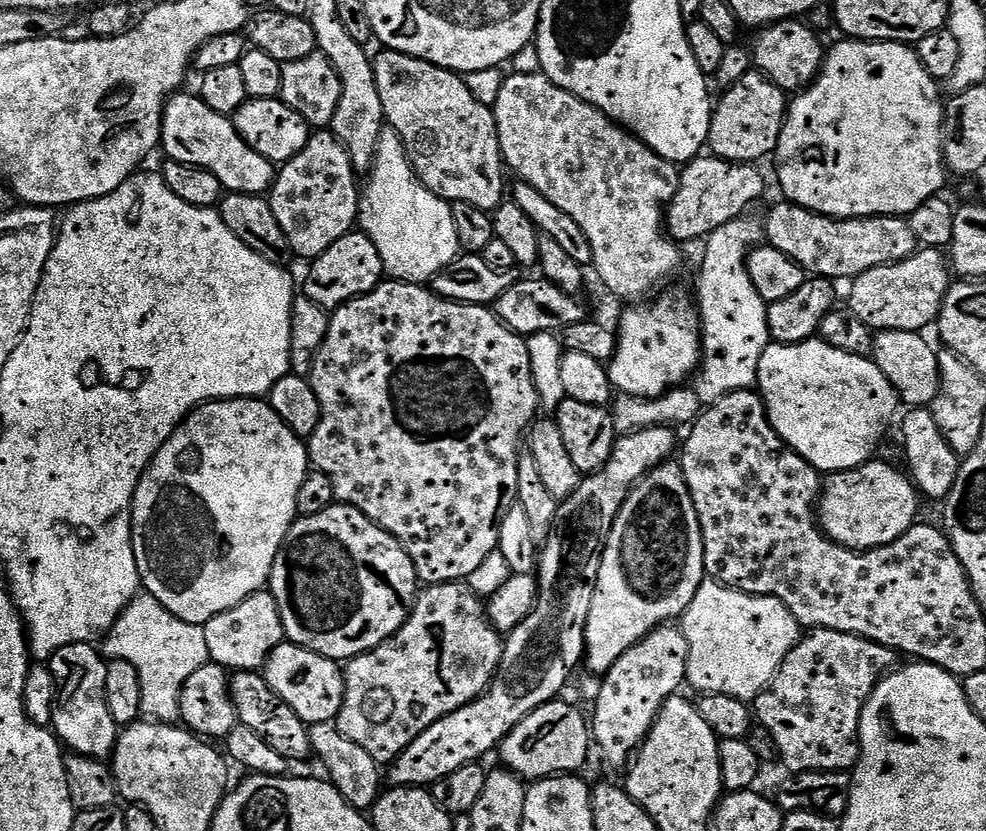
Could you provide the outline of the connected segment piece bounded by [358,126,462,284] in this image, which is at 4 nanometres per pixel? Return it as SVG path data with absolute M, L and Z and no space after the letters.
M385 126L380 135L376 160L372 164L371 172L367 173L360 198L359 227L364 235L378 246L378 254L382 258L385 273L393 280L401 280L407 284L424 284L431 282L441 270L450 266L456 257L461 255L462 249L458 242L458 233L454 231L454 214L452 204L435 196L429 188L421 182L418 174L412 168L404 143L398 138L394 129Z

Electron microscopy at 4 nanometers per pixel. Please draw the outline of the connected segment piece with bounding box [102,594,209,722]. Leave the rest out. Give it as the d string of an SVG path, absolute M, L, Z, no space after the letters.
M147 594L136 596L122 610L114 626L103 637L102 652L108 660L125 660L138 670L142 682L142 713L153 721L176 722L180 718L180 688L186 678L209 663L203 627L182 622Z

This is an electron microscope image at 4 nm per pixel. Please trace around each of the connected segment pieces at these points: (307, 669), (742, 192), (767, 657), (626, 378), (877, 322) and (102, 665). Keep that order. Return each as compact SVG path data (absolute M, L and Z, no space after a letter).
M285 642L269 654L262 674L270 690L274 690L274 694L278 694L278 698L282 698L282 702L286 702L286 706L290 706L290 710L294 710L294 714L298 714L298 718L302 718L307 725L318 722L333 723L342 710L344 673L337 661L322 654Z
M701 154L695 160L689 160L683 171L680 172L680 185L674 198L668 203L666 213L666 231L673 240L700 240L711 236L714 230L726 226L726 222L739 220L744 212L764 192L764 176L759 172L755 163L733 164L730 160L720 160L711 154Z
M705 579L684 612L682 631L688 643L688 679L700 694L726 694L755 701L767 689L786 654L802 635L802 626L776 596L755 596Z
M680 292L657 295L651 302L628 306L618 327L616 355L607 365L608 377L617 393L657 399L683 385L702 363L700 313Z
M921 247L902 262L878 266L857 276L851 281L846 307L876 332L923 333L924 328L939 321L942 302L950 287L948 272L950 276L949 261L941 249Z
M91 643L71 644L62 646L52 655L50 667L56 687L51 731L68 752L107 761L116 751L118 735L118 726L114 718L110 718L110 706L106 706L108 660L101 649Z

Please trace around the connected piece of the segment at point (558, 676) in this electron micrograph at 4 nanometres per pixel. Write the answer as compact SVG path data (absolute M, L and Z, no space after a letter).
M654 427L654 428L642 428L635 432L626 433L621 435L616 441L614 450L610 454L610 462L606 462L606 466L601 472L593 472L585 475L580 481L578 490L574 490L574 494L570 494L570 498L559 501L556 517L554 518L554 526L550 534L548 535L548 541L542 545L538 552L538 591L536 593L536 609L534 609L529 616L521 622L519 626L512 632L507 633L504 642L504 654L503 660L500 663L500 669L496 672L495 679L492 680L491 684L488 685L488 690L484 692L474 702L470 702L466 706L462 706L458 710L454 710L448 716L442 717L438 722L434 722L430 725L423 734L421 734L415 742L411 744L408 749L396 760L392 761L390 767L387 769L386 776L392 779L391 783L398 788L423 788L430 786L434 782L438 782L438 778L446 778L446 774L454 774L454 770L458 770L462 766L467 764L474 764L483 761L484 755L487 752L495 753L499 749L500 744L503 740L512 733L514 726L518 726L518 722L522 722L522 718L526 718L534 710L538 710L544 704L549 704L550 701L557 699L561 695L560 691L568 684L568 679L572 676L572 671L576 667L581 667L582 661L585 659L586 653L584 650L584 635L586 634L586 622L588 621L588 615L590 614L590 602L594 602L594 590L596 589L596 583L598 582L598 570L602 566L602 554L604 553L604 541L608 539L610 530L614 526L616 521L616 515L618 510L622 510L622 506L626 502L629 492L639 484L640 479L643 476L648 475L649 472L653 472L655 468L660 467L661 464L665 463L669 459L668 456L672 451L677 451L678 440L676 444L677 434L671 427Z

